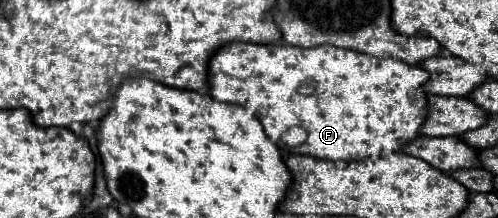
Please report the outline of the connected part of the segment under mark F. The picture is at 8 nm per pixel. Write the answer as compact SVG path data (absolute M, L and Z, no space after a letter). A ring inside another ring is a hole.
M235 41L235 43L229 43L229 45L223 45L217 53L213 53L213 57L209 59L209 89L207 93L215 99L215 101L225 101L225 103L235 103L235 105L241 105L243 109L247 109L249 113L257 115L263 123L263 129L267 133L269 139L273 139L277 145L281 143L279 141L279 135L283 131L287 131L289 127L293 125L299 125L307 131L307 141L299 147L287 147L285 151L289 153L299 153L299 155L311 155L311 157L319 157L319 159L329 159L329 161L359 161L363 157L369 157L369 155L381 155L381 153L395 153L395 151L401 151L405 143L409 143L411 139L415 139L419 135L419 129L427 117L427 103L425 103L425 93L423 93L423 83L429 79L429 73L425 73L421 67L417 65L407 65L403 61L397 61L397 59L389 59L389 57L373 57L373 55L363 55L359 51L349 51L349 49L339 49L339 47L333 47L333 45L321 45L321 47L291 47L291 45L281 45L281 43L273 43L273 45L255 45L255 43L241 43L241 41Z

